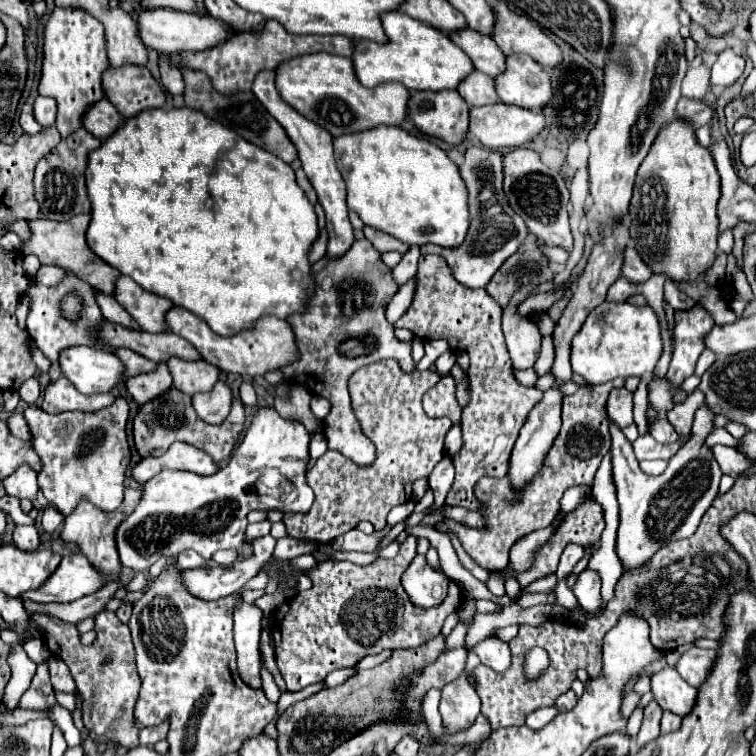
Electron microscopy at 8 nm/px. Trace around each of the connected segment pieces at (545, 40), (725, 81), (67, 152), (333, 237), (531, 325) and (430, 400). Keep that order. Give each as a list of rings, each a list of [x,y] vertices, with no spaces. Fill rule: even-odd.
[[[495,4],[497,8],[497,32],[493,40],[505,56],[527,54],[541,66],[553,70],[563,62],[559,46],[543,32],[543,28],[529,16],[519,16],[507,8],[507,4]]]
[[[725,48],[717,56],[711,68],[711,82],[715,86],[731,86],[741,78],[743,70],[745,70],[745,58],[735,54],[731,48]]]
[[[79,128],[77,134],[73,134],[73,140],[65,144],[65,140],[53,148],[49,156],[45,156],[35,170],[35,196],[41,206],[41,216],[49,220],[69,220],[77,214],[91,212],[91,202],[87,196],[85,186],[85,170],[87,170],[87,156],[89,152],[97,150],[101,146],[101,140],[91,136],[85,128]]]
[[[275,70],[259,72],[255,76],[255,82],[253,82],[253,92],[261,100],[261,104],[267,108],[267,112],[271,116],[275,116],[277,122],[285,128],[289,140],[297,148],[297,156],[299,156],[299,160],[303,164],[303,170],[305,170],[311,186],[317,192],[317,198],[319,198],[319,202],[321,202],[321,206],[325,210],[325,216],[327,216],[327,230],[329,230],[327,256],[345,254],[351,248],[351,244],[355,242],[355,236],[353,236],[353,228],[351,228],[351,222],[349,222],[349,216],[347,216],[345,180],[341,178],[341,174],[337,170],[337,164],[335,164],[335,158],[333,158],[333,136],[329,136],[329,132],[325,132],[325,128],[313,124],[311,120],[307,120],[295,108],[291,108],[289,104],[285,104],[281,100],[281,96],[277,92],[277,86],[275,86]]]
[[[537,284],[521,286],[509,304],[503,308],[503,334],[507,340],[507,348],[511,354],[511,362],[515,370],[531,368],[539,356],[541,348],[541,332],[533,318],[519,314],[519,304],[525,302]]]
[[[441,376],[441,380],[423,396],[423,410],[427,416],[447,416],[453,424],[459,424],[462,408],[455,398],[453,376]]]

